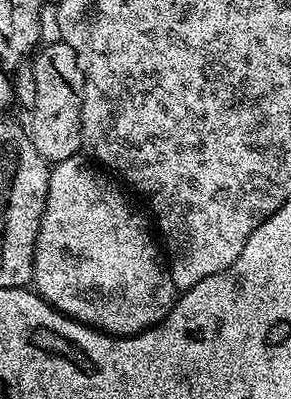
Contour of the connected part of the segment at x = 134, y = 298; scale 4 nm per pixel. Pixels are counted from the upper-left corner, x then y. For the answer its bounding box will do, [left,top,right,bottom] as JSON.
[31,155,177,335]

